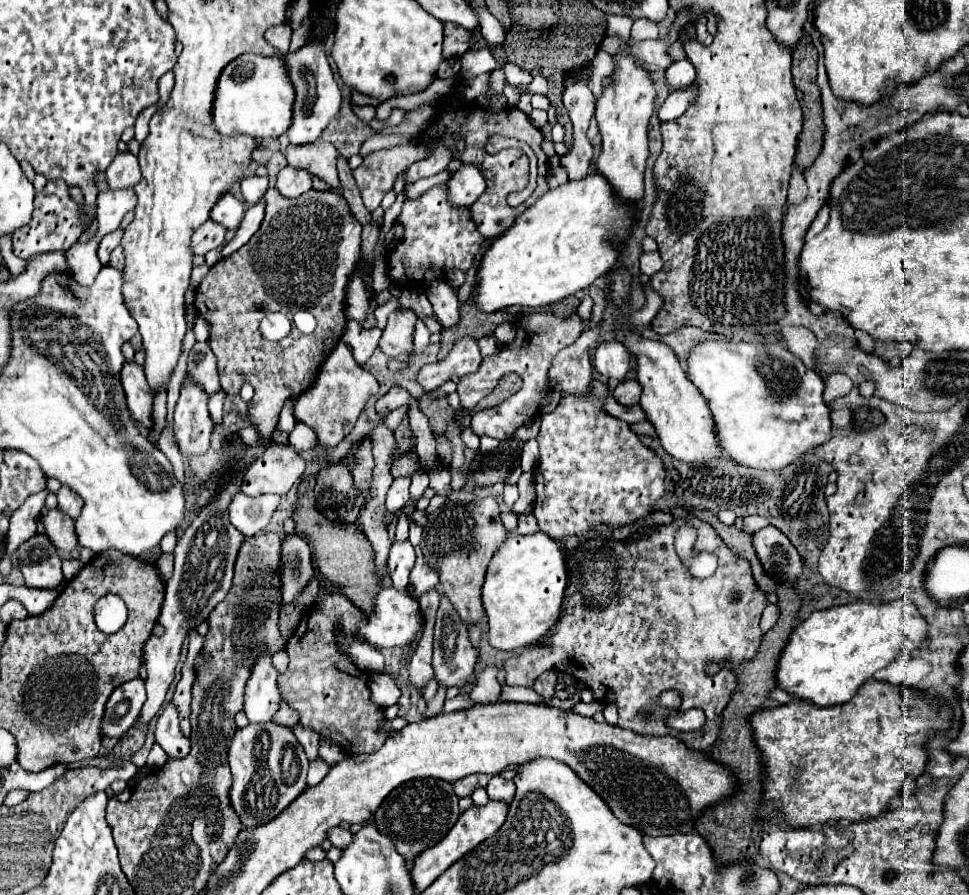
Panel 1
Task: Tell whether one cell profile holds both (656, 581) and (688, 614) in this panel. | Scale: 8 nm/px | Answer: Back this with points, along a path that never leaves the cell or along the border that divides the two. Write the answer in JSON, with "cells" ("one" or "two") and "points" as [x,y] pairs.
{"cells":"one","points":[[671,601]]}

